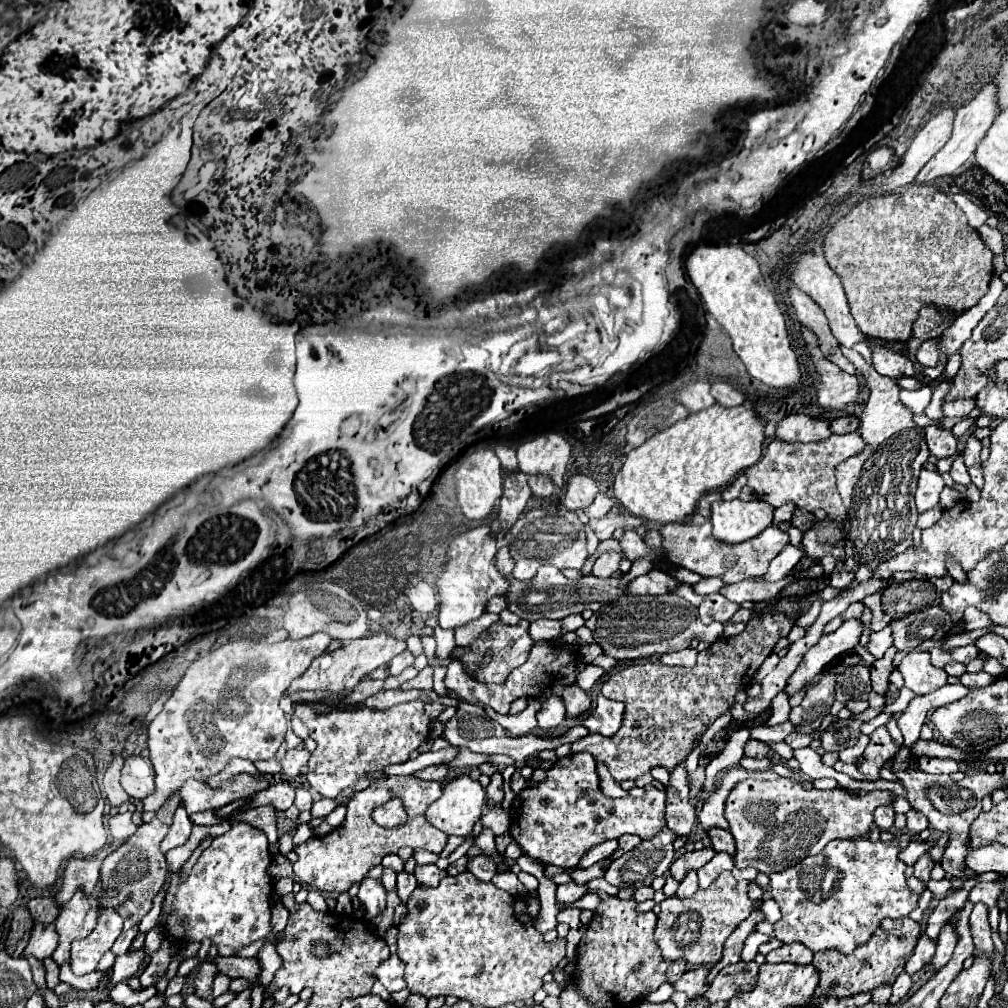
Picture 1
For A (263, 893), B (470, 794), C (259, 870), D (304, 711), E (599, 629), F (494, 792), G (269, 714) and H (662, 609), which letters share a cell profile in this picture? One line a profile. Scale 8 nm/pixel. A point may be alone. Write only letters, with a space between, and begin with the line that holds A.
A C
B
D
E H
F
G

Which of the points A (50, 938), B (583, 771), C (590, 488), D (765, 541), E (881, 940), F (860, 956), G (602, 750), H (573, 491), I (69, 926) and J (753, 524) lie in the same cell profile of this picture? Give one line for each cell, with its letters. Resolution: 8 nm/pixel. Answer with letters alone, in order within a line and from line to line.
A
B
C H
D
E F
G
I
J

